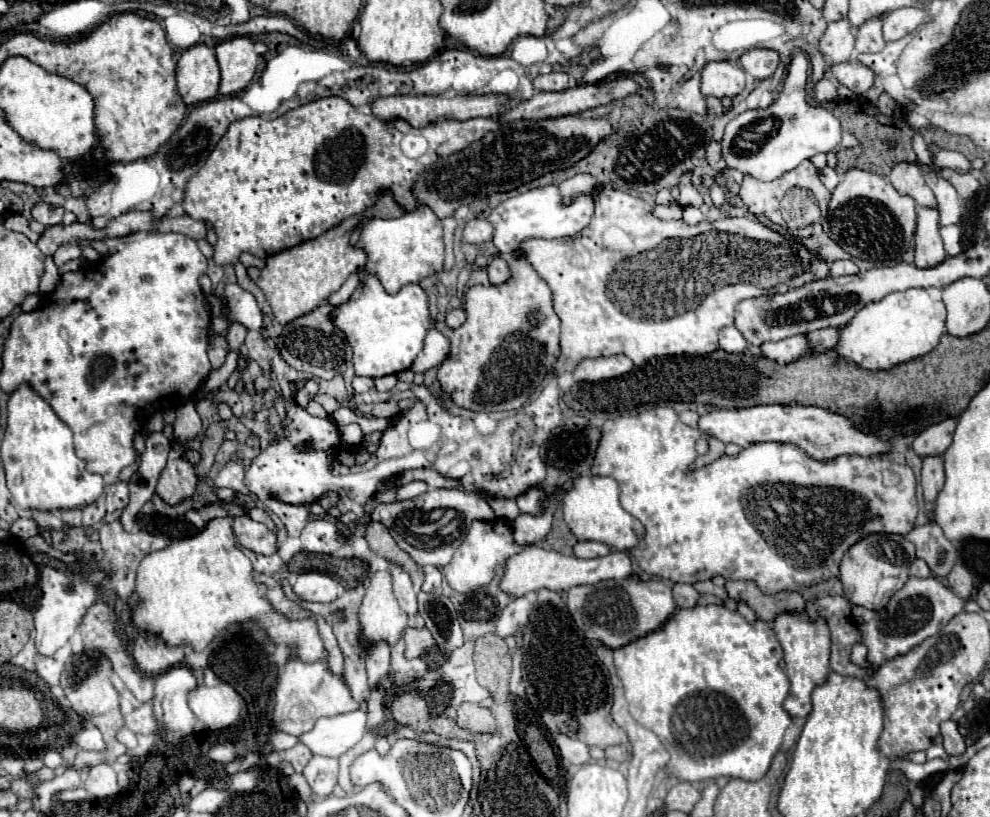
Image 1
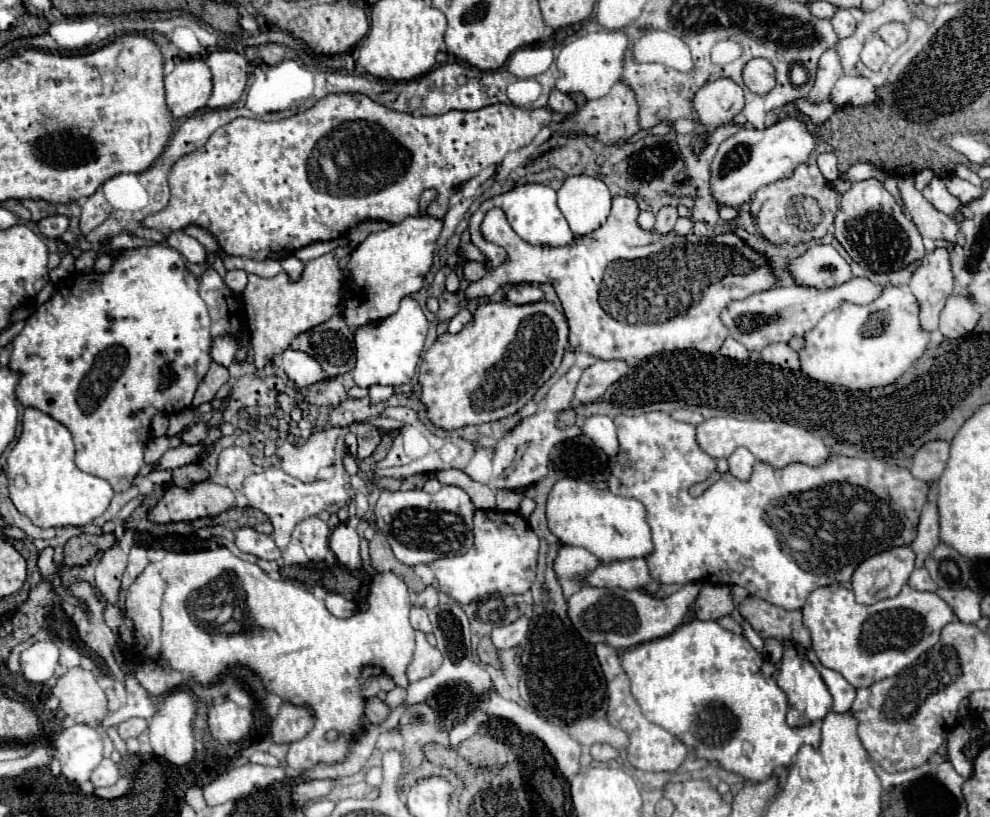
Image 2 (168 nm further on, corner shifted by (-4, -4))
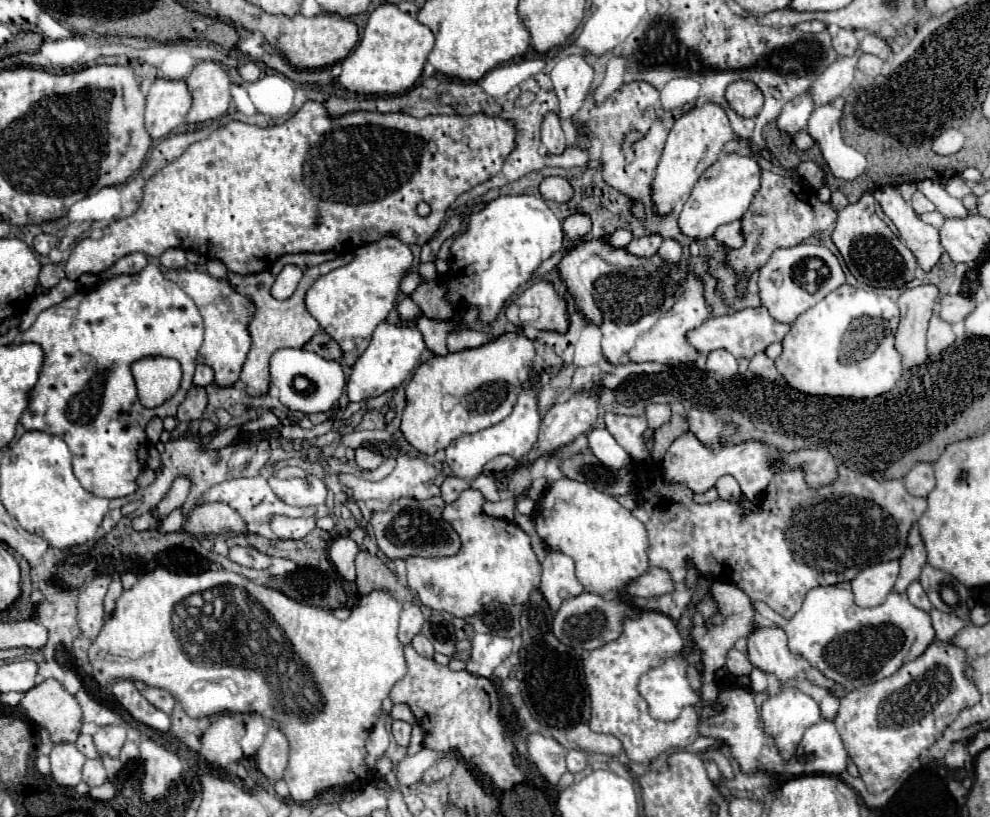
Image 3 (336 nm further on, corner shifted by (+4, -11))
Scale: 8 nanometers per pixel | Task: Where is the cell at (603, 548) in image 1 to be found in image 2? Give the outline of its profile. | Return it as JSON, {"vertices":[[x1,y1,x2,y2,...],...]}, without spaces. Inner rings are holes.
{"vertices":[[561,546,553,562,553,570,557,574,559,584,563,586,563,596,569,598,573,592,585,586,583,578,589,572,593,572,597,566,599,566,599,560,585,548]]}

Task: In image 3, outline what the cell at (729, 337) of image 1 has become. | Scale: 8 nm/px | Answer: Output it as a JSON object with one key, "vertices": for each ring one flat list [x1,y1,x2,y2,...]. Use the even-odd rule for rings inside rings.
{"vertices":[[711,351,707,357,707,371,719,377,733,377,737,373,737,359,729,351]]}

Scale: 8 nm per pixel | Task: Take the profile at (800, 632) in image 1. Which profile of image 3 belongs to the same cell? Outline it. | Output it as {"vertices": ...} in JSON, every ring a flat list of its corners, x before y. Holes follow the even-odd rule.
{"vertices":[[783,685,781,691,773,697,767,697,767,701,763,703,761,709,761,719,763,719,763,727,767,733,773,733,773,737,777,737,777,747,781,751,781,755,785,759,789,759,795,751,795,747,799,745,805,729,809,729,811,725,815,725,817,721,821,721,821,713,819,713,819,705,813,697,805,695,801,689,791,687,791,685]]}

